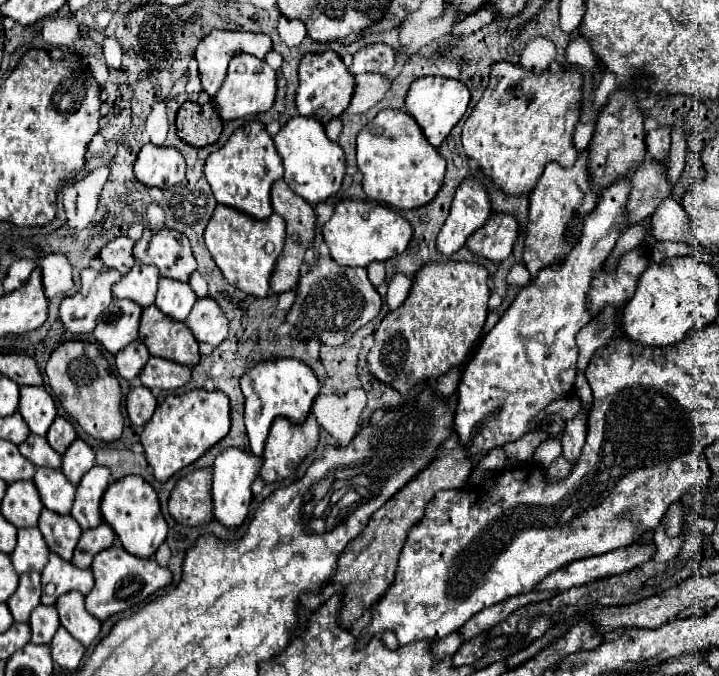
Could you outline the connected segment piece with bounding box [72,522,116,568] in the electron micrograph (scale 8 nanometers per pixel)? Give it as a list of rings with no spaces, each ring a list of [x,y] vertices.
[[[102,522],[102,524],[96,526],[96,528],[84,530],[82,536],[80,536],[80,540],[78,540],[78,546],[76,546],[76,550],[74,550],[72,562],[74,562],[78,568],[90,568],[94,556],[96,556],[100,550],[112,546],[114,542],[116,542],[116,534],[112,532],[112,528],[110,528],[106,522]]]

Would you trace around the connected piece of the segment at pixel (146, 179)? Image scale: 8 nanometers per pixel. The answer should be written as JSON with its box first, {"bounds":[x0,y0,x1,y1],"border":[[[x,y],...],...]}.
{"bounds":[134,144,186,188],"border":[[[146,144],[134,164],[134,174],[144,186],[172,188],[184,180],[186,160],[180,150],[172,146]]]}

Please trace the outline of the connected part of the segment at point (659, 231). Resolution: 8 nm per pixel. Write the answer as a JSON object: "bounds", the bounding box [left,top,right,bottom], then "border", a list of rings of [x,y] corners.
{"bounds":[652,196,694,244],"border":[[[668,196],[658,210],[652,216],[652,236],[656,240],[672,240],[672,242],[688,242],[694,244],[692,240],[692,228],[690,228],[688,214],[682,210],[682,206]]]}

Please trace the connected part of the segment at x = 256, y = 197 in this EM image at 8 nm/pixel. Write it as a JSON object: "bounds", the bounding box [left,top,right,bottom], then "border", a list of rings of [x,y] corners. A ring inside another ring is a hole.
{"bounds":[206,122,284,220],"border":[[[248,122],[234,130],[228,142],[220,150],[212,152],[206,160],[206,180],[214,192],[214,198],[220,204],[236,208],[258,220],[264,220],[272,214],[270,188],[274,180],[282,178],[282,174],[284,168],[274,148],[274,140],[260,122]]]}

